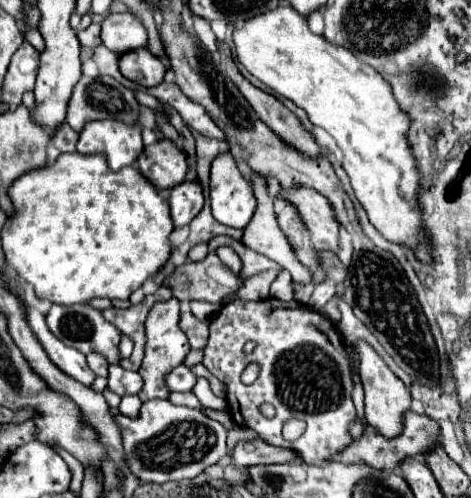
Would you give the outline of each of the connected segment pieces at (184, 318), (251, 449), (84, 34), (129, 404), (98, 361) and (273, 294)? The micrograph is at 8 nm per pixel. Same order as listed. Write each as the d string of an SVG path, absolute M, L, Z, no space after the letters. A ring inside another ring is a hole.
M188 302L180 304L180 328L188 336L188 342L190 342L190 346L194 350L206 346L206 340L208 340L208 322L200 322L198 318L194 318L194 314L190 312Z
M242 440L232 450L232 460L244 468L254 464L274 464L274 462L292 462L296 460L296 452L288 448L270 446L264 440Z
M92 23L87 29L79 32L77 34L78 40L83 47L97 47L101 45L101 25L97 23Z
M122 396L122 402L120 402L118 410L126 416L136 416L140 406L142 406L142 402L140 402L138 396Z
M88 354L86 360L88 360L88 366L94 370L96 376L106 376L106 374L108 374L108 364L106 364L106 360L102 360L100 356Z
M282 270L276 276L276 280L272 282L272 286L270 286L270 298L278 298L278 300L284 300L284 302L292 300L292 286L290 286L290 282L292 282L290 274L286 270Z

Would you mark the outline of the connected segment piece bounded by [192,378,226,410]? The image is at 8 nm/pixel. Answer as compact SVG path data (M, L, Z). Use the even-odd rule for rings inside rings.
M198 378L198 382L196 382L196 386L194 386L192 392L196 394L196 398L198 398L206 408L212 408L212 410L226 410L226 400L222 400L222 398L218 398L218 396L212 394L208 380Z

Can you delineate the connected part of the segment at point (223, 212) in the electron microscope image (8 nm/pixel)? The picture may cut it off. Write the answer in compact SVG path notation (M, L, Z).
M230 152L212 162L210 172L212 216L226 226L244 230L256 210L252 184L240 174Z

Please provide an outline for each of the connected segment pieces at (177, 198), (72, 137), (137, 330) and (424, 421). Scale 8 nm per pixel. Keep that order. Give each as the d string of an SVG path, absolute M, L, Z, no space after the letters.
M198 180L182 182L170 192L170 216L176 228L190 224L204 206L202 186Z
M64 122L62 128L58 128L58 132L52 136L52 144L54 144L60 152L76 152L76 142L78 142L78 132L74 132L66 122Z
M164 286L158 288L156 294L150 294L146 296L140 304L136 306L130 306L126 310L120 310L120 308L108 308L104 310L104 316L106 320L114 322L116 328L120 328L122 334L130 336L134 340L134 352L132 352L132 358L128 360L122 360L122 366L126 370L138 370L140 364L142 364L142 358L144 358L144 344L146 344L146 336L144 336L144 320L150 312L150 308L158 302L158 300L170 300L172 298L172 292L166 290Z
M404 412L404 420L402 420L402 432L396 438L384 438L376 428L372 428L370 424L364 426L364 432L358 440L352 440L342 452L338 452L338 456L334 456L328 462L342 462L342 464L366 464L370 468L376 470L394 470L400 460L404 460L406 456L418 456L422 454L422 448L430 448L430 444L438 442L438 434L440 428L434 420L430 420L424 414L416 414L416 412Z

